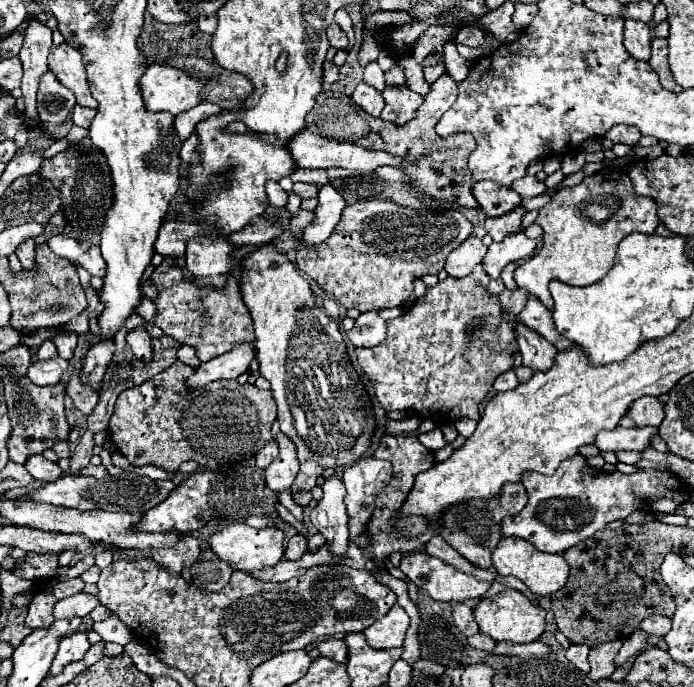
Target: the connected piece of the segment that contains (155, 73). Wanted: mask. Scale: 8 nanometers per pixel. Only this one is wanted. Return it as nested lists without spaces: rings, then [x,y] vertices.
[[[149,65],[139,81],[139,89],[147,111],[167,111],[171,115],[179,115],[201,103],[199,93],[203,89],[203,81],[187,77],[181,69]]]

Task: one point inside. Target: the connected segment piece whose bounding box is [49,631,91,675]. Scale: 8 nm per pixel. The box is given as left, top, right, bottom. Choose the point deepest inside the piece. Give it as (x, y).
(71, 648)

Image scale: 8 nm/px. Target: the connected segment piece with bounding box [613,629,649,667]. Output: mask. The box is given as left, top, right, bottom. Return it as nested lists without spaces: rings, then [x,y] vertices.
[[[637,629],[635,633],[631,633],[629,639],[625,639],[623,647],[619,649],[619,653],[615,655],[615,667],[621,667],[629,657],[637,657],[645,647],[647,647],[647,637],[645,633],[641,633],[641,629]]]

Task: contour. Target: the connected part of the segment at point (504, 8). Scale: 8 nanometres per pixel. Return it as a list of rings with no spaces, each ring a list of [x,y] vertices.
[[[505,1],[499,9],[489,11],[485,15],[485,21],[481,21],[481,25],[489,29],[501,43],[513,43],[519,39],[519,29],[511,23],[511,15],[513,15],[513,3]]]

